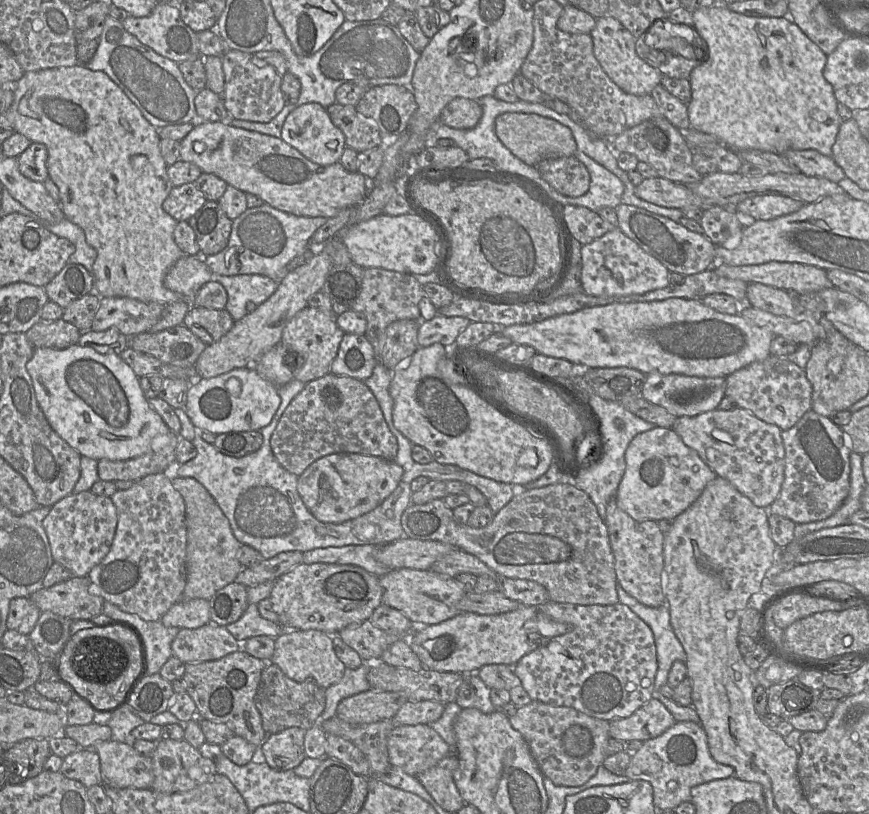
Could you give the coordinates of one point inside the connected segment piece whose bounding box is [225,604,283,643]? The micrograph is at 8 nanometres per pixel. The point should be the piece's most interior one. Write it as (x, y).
(251, 623)

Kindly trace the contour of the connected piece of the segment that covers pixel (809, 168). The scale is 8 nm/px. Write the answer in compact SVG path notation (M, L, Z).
M813 149L788 150L782 156L806 176L825 178L835 183L846 177L843 169L832 157Z

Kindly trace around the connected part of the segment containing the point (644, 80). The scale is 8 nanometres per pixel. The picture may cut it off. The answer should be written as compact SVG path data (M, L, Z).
M605 15L595 18L596 24L590 33L596 60L608 77L624 92L633 95L651 94L654 87L661 84L662 74L643 61L635 51L636 39L615 18Z

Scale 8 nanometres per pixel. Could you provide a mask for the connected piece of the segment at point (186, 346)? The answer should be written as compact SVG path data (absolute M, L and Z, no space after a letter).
M183 324L156 333L146 331L128 337L129 347L133 350L179 367L194 366L207 347Z

